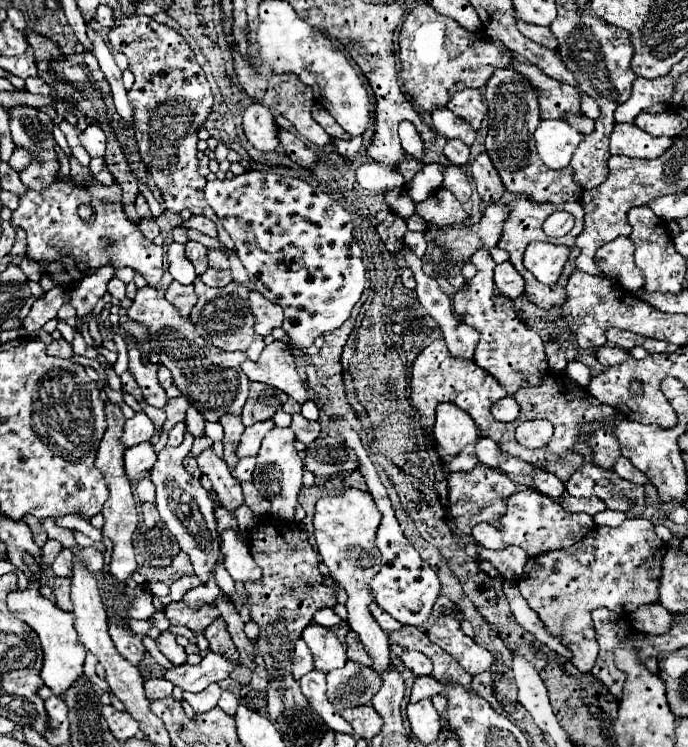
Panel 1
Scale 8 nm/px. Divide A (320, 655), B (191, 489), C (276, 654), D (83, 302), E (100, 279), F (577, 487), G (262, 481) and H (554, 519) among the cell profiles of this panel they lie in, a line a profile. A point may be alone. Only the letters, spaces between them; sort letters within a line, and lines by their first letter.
A
B
C
D E
F
G
H

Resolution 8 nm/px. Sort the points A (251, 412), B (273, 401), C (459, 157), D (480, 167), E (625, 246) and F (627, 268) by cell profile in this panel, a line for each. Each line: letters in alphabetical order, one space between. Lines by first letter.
A B
C
D
E F

